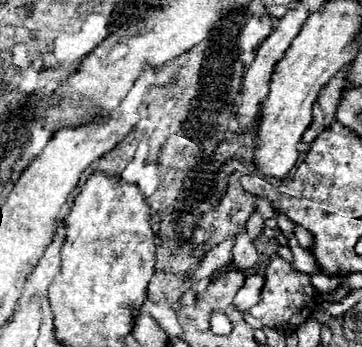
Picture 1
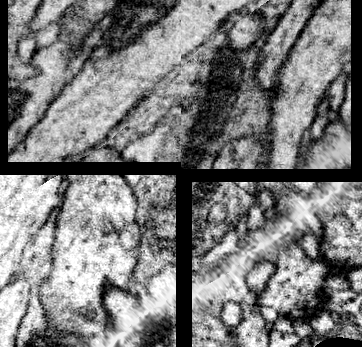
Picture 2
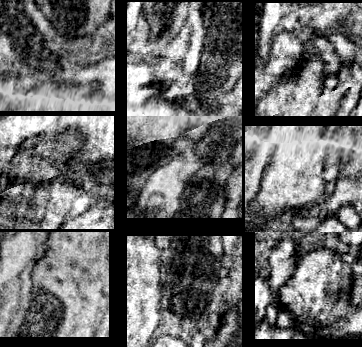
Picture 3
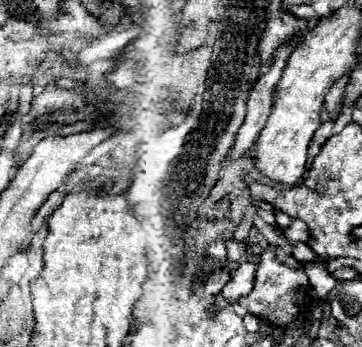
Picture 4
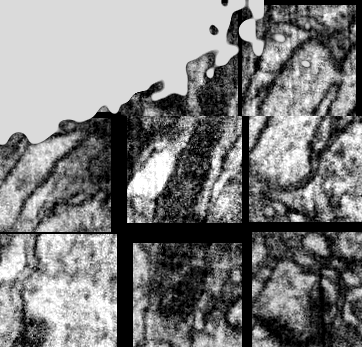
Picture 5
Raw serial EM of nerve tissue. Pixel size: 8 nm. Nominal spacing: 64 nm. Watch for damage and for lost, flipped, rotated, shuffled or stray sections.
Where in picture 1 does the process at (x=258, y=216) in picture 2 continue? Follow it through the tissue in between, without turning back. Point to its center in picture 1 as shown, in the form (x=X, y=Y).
(x=254, y=224)

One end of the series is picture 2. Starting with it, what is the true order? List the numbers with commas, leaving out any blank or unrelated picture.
2, 1, 4, 5, 3

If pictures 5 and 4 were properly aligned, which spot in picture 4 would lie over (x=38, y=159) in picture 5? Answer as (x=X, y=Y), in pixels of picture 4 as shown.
(x=48, y=164)

